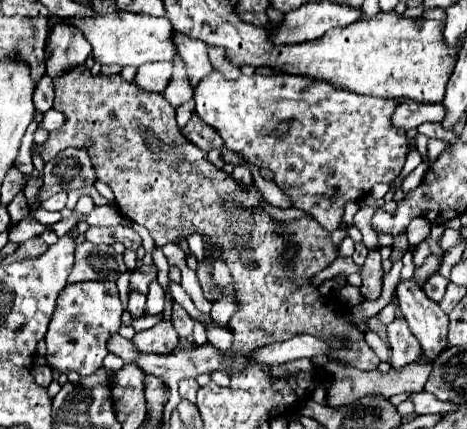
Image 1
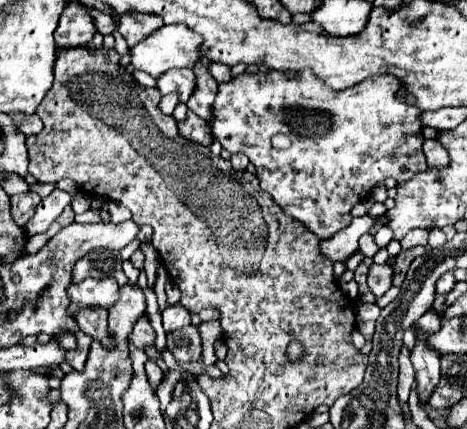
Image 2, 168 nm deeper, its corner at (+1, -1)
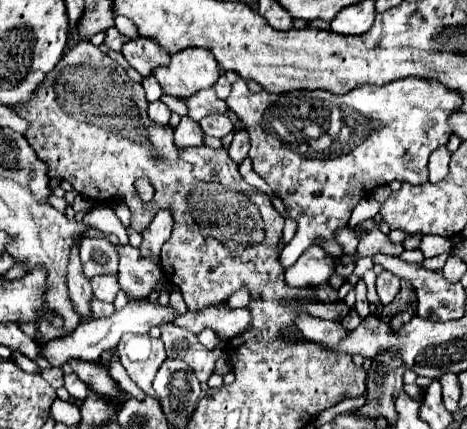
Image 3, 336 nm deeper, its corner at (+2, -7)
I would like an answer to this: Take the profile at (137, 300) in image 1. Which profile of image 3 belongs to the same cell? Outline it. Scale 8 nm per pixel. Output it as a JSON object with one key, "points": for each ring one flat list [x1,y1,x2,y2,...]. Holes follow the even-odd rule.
{"points":[[124,334,118,342,118,352,122,366,126,368,128,376,136,382,136,386,142,388,148,396,158,398,158,394,152,388,152,380,162,362,168,358,164,342,160,338,150,338,148,334]]}

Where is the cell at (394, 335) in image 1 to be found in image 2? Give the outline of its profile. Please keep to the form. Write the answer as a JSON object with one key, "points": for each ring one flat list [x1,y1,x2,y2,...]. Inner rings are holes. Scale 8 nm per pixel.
{"points":[[403,346,399,352,399,386,397,386,397,394,401,402,407,402,413,382,415,382,415,370,409,360,409,348]]}

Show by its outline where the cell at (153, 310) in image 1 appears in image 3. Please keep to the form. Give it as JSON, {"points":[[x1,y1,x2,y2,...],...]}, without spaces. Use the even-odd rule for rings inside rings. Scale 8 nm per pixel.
{"points":[[158,210,154,220,150,222,150,226,142,232,142,244,140,244,140,252,144,256,150,258,158,258,160,256,160,248,162,244,170,238,172,232,172,212,170,210]]}

